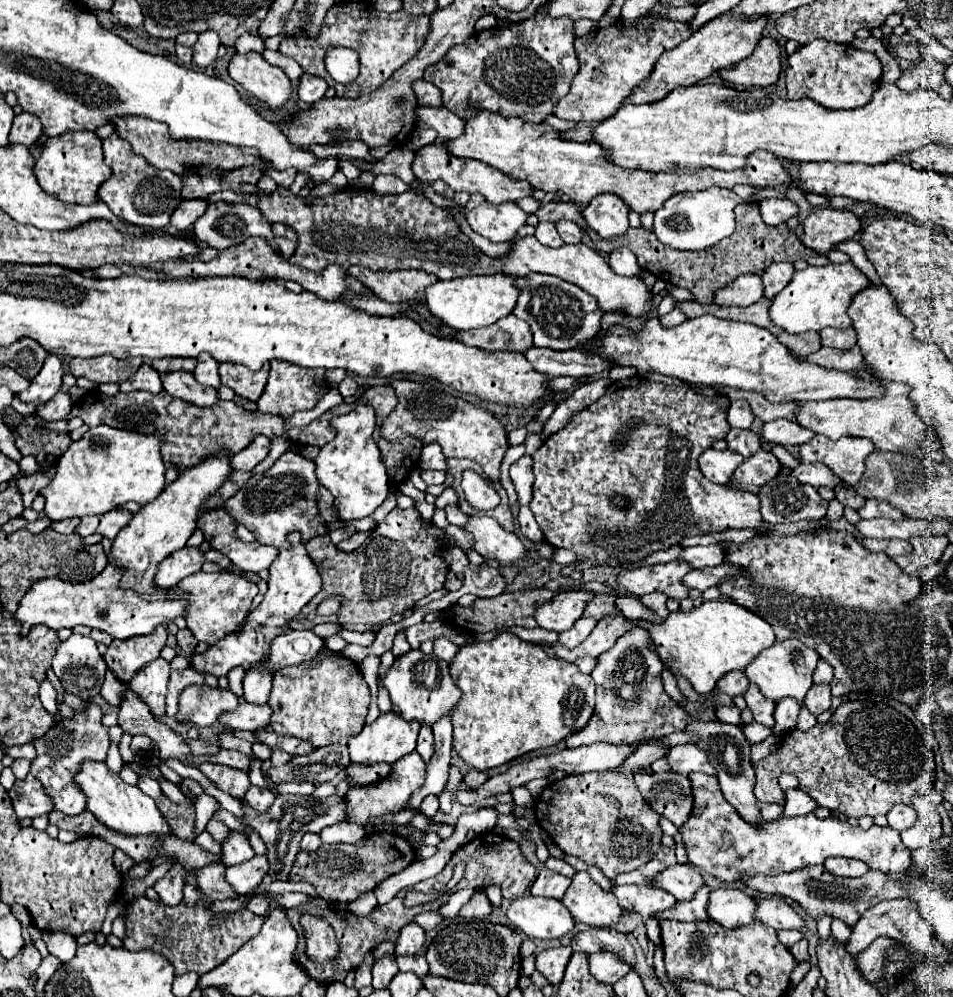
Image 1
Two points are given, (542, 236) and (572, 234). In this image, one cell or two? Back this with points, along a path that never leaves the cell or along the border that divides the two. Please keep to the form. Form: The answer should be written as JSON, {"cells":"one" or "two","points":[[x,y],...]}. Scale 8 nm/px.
{"cells":"two","points":[[556,223],[557,231],[559,232],[561,239],[564,241],[564,244]]}

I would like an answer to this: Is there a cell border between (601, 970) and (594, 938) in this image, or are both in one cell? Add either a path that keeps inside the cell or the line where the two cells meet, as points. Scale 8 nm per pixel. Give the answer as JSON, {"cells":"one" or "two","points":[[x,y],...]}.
{"cells":"two","points":[[588,956],[599,951],[616,953],[631,968]]}

